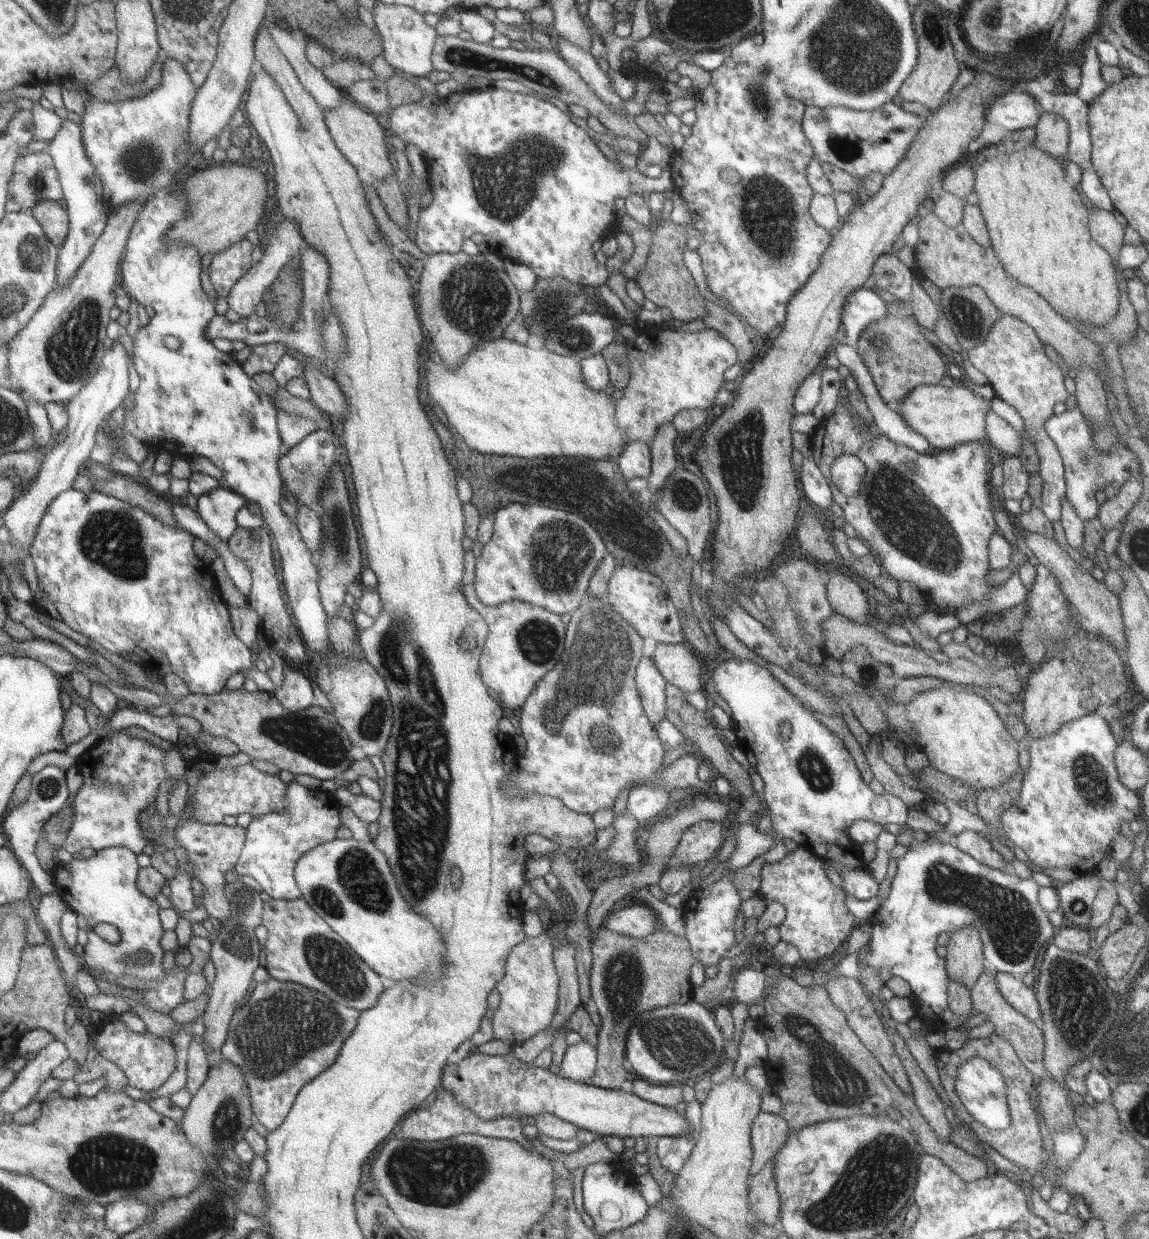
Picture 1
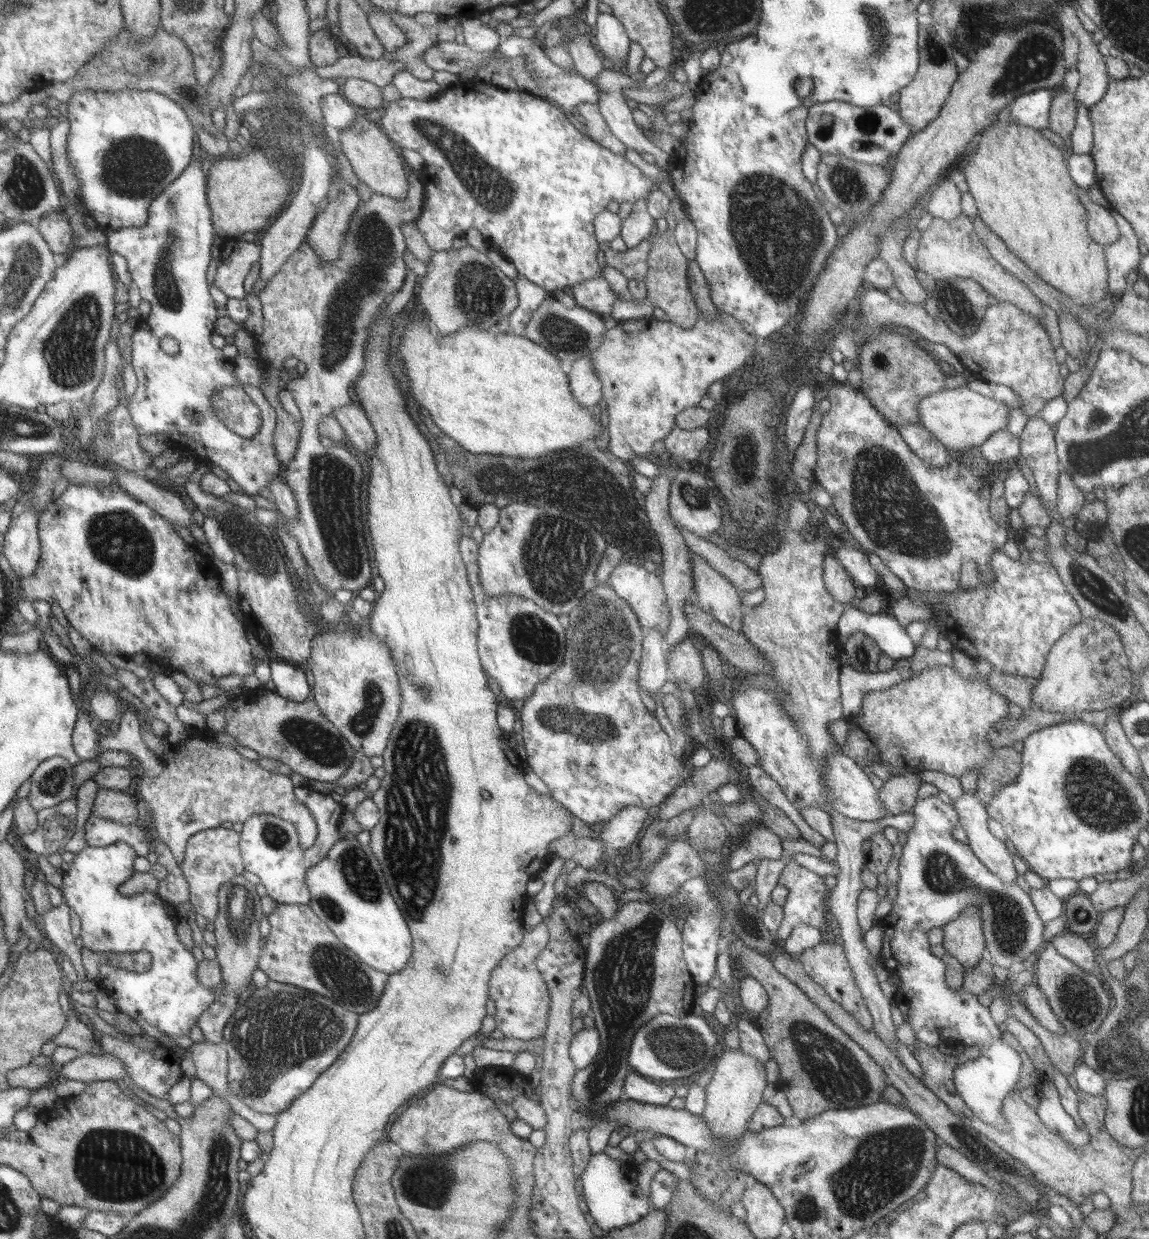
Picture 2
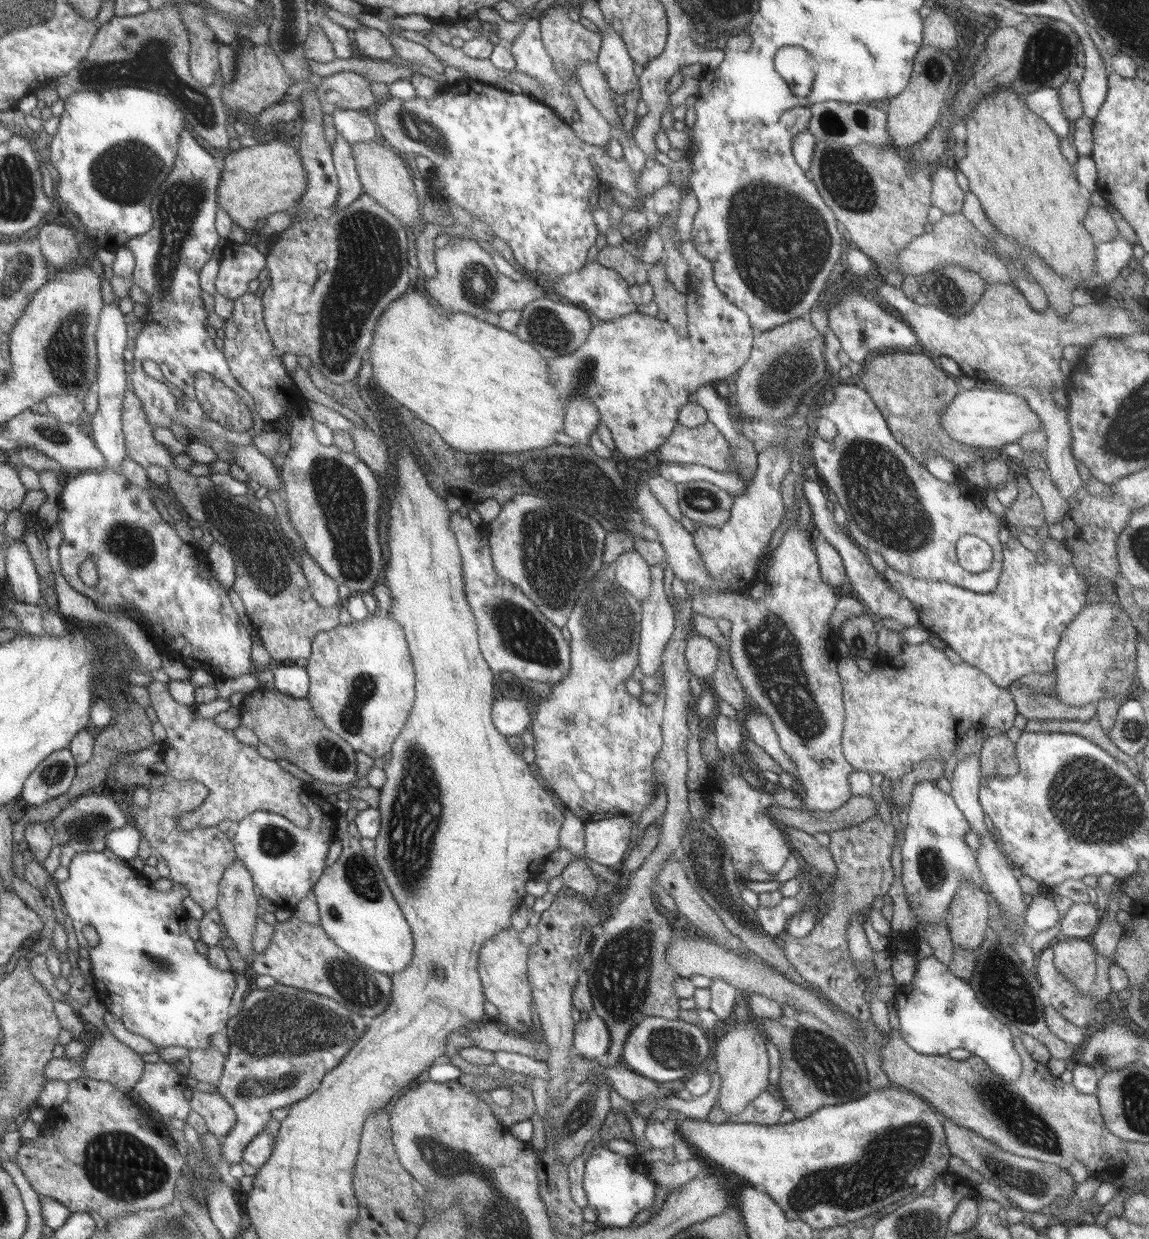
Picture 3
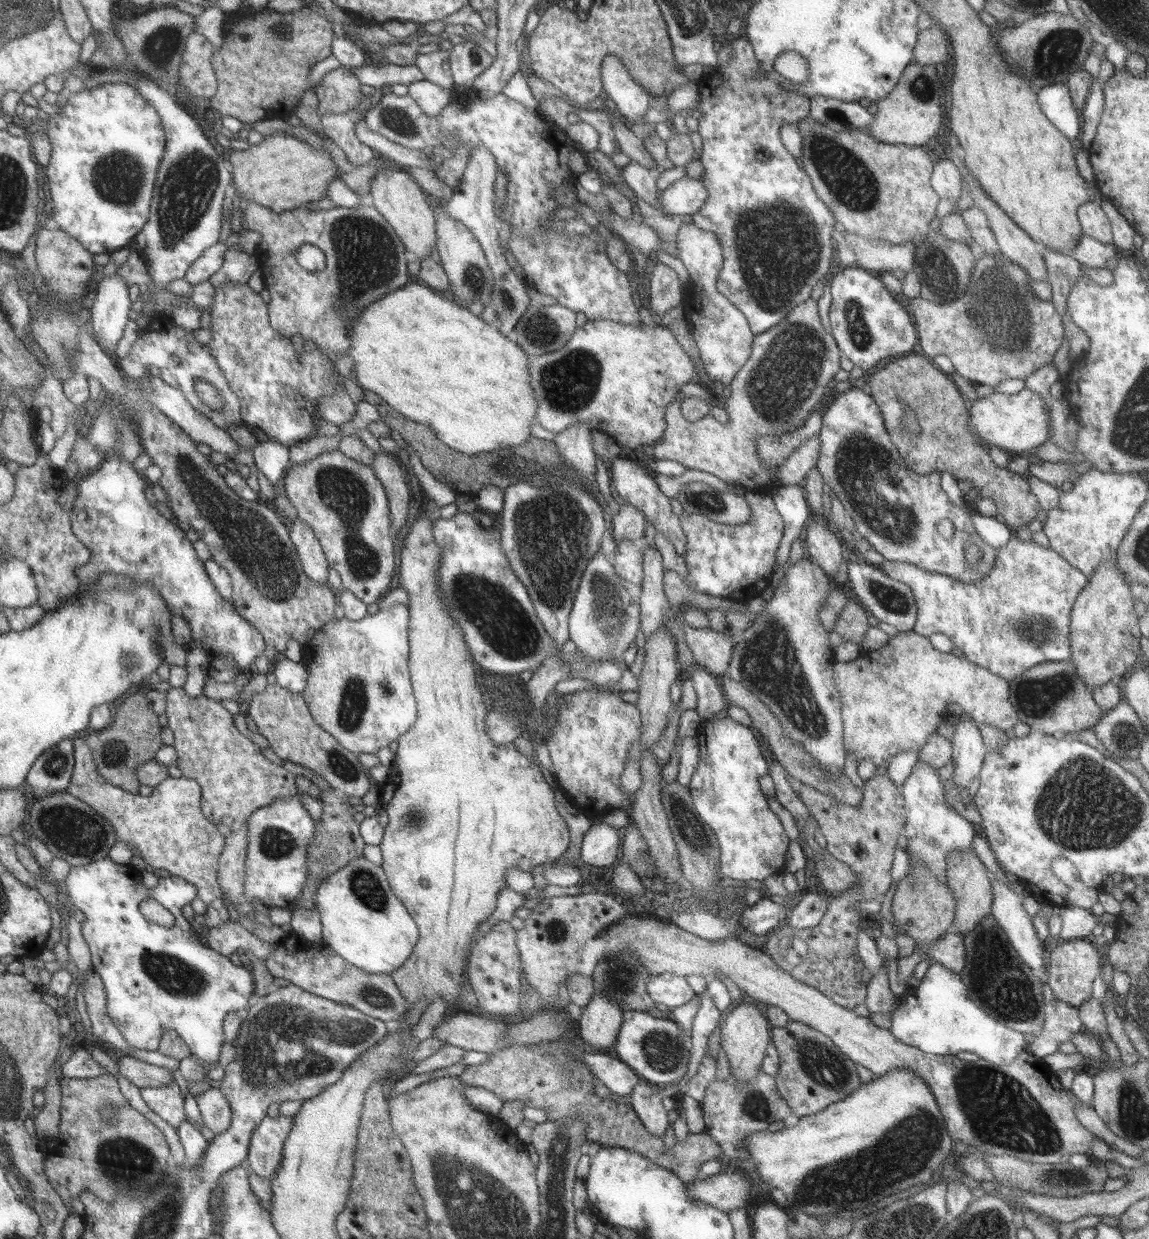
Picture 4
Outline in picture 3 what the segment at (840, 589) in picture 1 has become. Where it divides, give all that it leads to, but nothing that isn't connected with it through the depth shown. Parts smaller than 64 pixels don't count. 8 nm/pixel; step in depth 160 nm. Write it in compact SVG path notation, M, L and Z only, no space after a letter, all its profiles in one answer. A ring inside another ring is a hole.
M818 540L812 541L814 552L817 556L821 579L833 588L840 588L848 579L845 573L843 560L838 551L831 545Z

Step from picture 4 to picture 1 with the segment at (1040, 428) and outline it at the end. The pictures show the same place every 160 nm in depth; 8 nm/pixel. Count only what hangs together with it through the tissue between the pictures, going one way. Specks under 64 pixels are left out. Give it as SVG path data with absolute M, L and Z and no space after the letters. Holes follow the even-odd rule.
M956 384L952 388L946 388L946 386L918 386L914 388L902 402L900 402L900 416L905 420L905 423L915 430L918 434L921 434L932 447L943 449L951 449L962 443L969 443L974 441L980 441L986 438L987 432L985 429L985 418L990 409L990 401L982 398L982 396L976 394L974 391L970 391L964 385Z

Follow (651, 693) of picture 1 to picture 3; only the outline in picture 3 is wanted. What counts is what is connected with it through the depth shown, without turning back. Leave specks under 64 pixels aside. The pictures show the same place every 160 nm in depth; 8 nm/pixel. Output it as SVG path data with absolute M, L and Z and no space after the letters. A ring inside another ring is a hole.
M651 565L651 596L643 602L643 632L640 643L640 670L645 676L657 676L662 669L663 650L675 631L675 611L664 593L664 569Z

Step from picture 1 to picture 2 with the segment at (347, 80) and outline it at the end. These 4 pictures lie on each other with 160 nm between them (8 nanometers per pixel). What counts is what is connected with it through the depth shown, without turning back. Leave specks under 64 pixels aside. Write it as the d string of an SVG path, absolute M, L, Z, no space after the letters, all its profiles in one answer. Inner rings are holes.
M342 56L334 64L326 66L314 65L314 72L326 80L342 80L344 78L359 78L367 80L379 87L386 86L393 81L393 74L404 69L401 60L379 58L378 60L366 57Z

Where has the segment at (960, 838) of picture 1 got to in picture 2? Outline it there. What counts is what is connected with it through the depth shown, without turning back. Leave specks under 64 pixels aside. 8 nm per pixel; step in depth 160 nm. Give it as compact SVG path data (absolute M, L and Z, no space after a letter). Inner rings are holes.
M964 792L953 801L953 808L960 818L959 826L966 831L972 853L1002 882L1016 883L1019 875L1013 864L1013 851L990 833L987 808L978 801L978 796Z

